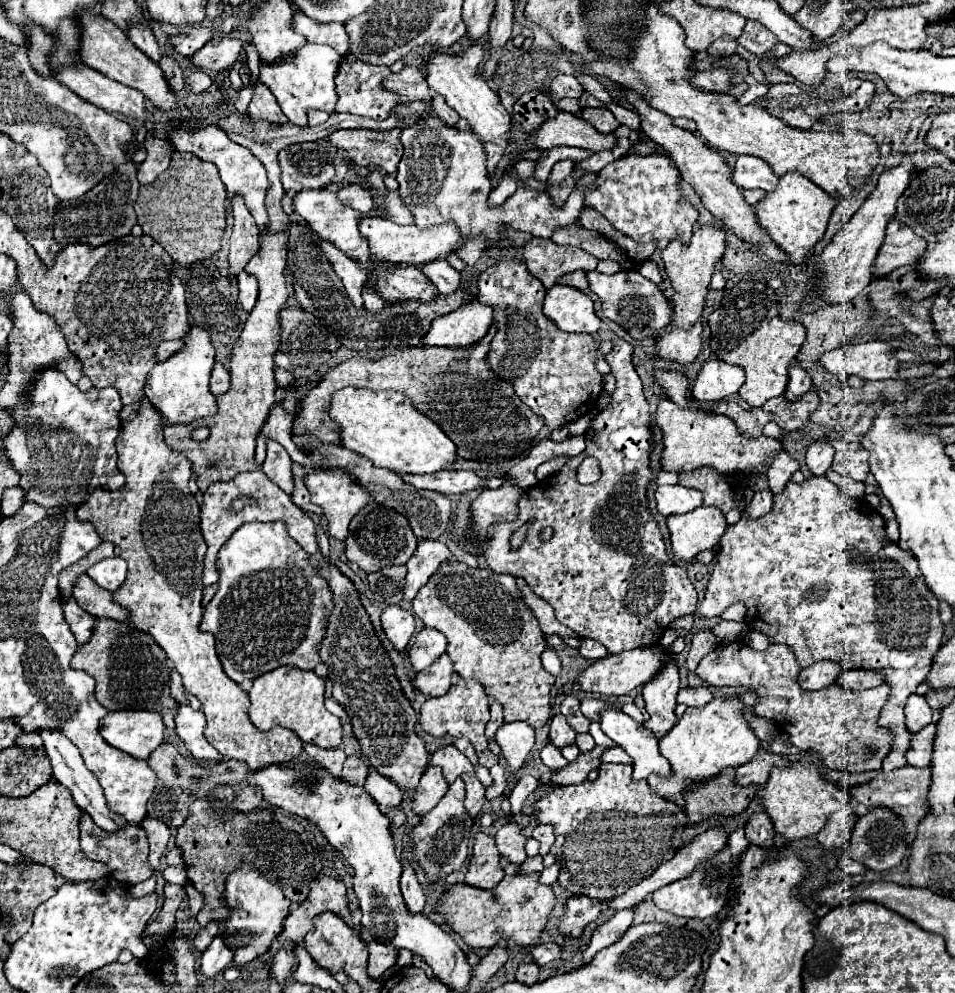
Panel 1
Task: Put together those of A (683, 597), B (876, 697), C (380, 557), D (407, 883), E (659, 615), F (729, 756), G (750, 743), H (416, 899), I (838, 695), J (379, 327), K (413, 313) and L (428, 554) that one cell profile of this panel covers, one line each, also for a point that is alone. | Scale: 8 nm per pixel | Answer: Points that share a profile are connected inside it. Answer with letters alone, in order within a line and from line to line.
A E
B I
C
D H
F G
J K
L

